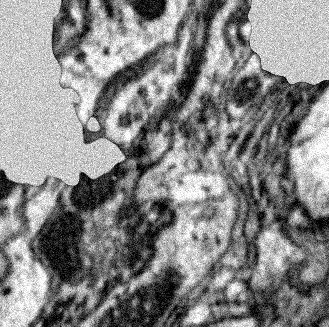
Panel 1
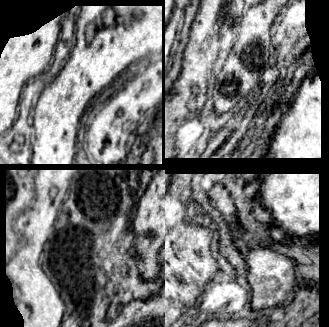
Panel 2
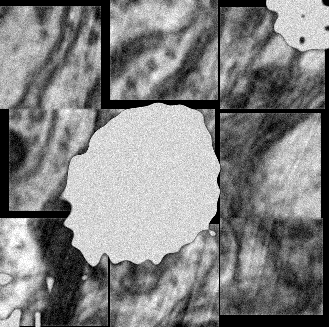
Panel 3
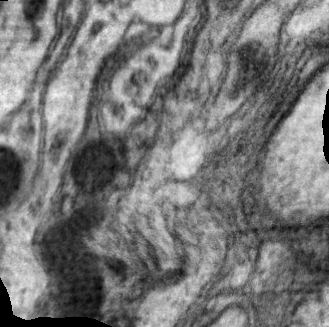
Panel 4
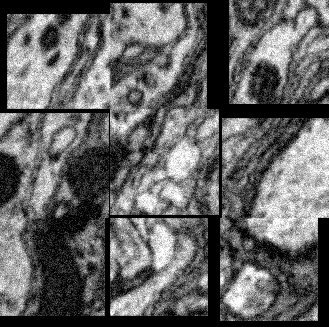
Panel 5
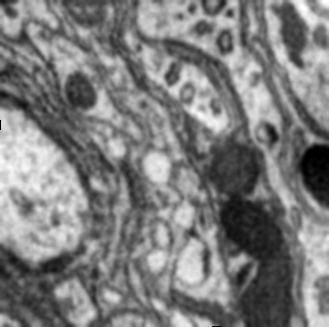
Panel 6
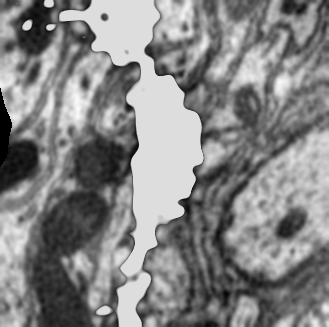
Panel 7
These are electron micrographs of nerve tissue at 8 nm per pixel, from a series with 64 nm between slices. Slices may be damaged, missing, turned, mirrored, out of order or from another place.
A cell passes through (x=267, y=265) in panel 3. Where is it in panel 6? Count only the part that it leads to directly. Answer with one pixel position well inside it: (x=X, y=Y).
(x=75, y=307)

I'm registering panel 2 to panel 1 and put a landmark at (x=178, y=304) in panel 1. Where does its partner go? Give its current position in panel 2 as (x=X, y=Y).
(x=174, y=320)

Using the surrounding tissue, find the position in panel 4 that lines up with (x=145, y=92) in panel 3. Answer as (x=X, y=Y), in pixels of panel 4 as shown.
(x=148, y=91)

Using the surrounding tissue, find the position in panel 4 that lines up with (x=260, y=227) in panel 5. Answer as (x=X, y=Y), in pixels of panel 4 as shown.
(x=271, y=211)

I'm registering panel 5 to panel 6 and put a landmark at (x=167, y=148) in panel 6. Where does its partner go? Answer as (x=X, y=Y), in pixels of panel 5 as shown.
(x=165, y=145)

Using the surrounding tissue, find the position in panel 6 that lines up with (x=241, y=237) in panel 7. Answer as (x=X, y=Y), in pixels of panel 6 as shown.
(x=82, y=229)

